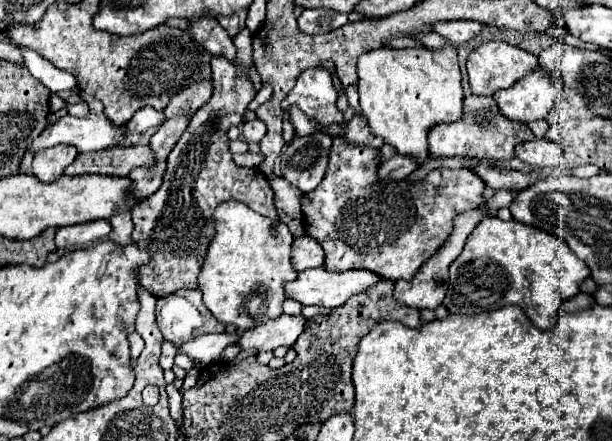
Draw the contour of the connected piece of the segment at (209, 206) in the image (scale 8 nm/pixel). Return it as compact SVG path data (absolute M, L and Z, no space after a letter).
M240 30L232 40L238 50L236 66L224 58L212 58L212 98L192 116L186 132L170 152L168 170L160 190L132 210L132 240L142 250L148 250L148 256L152 258L146 266L138 266L138 278L140 284L156 296L168 296L180 288L198 288L196 278L214 236L212 212L218 204L238 200L266 218L278 218L268 178L262 178L258 168L236 166L228 150L228 128L242 122L242 116L254 98L254 86L248 78L248 70L254 64L250 30Z

